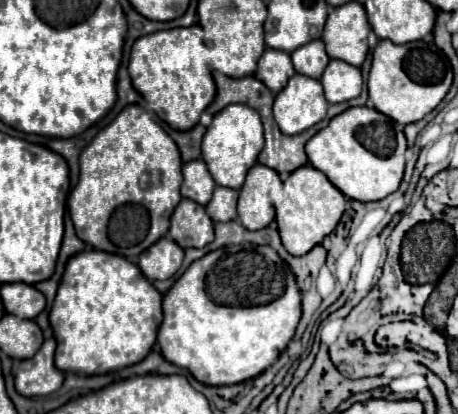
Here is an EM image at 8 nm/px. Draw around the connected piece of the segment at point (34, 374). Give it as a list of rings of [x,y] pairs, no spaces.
[[[46,339],[32,359],[24,359],[16,373],[16,391],[24,397],[50,395],[60,389],[64,373],[54,365],[56,341]]]

